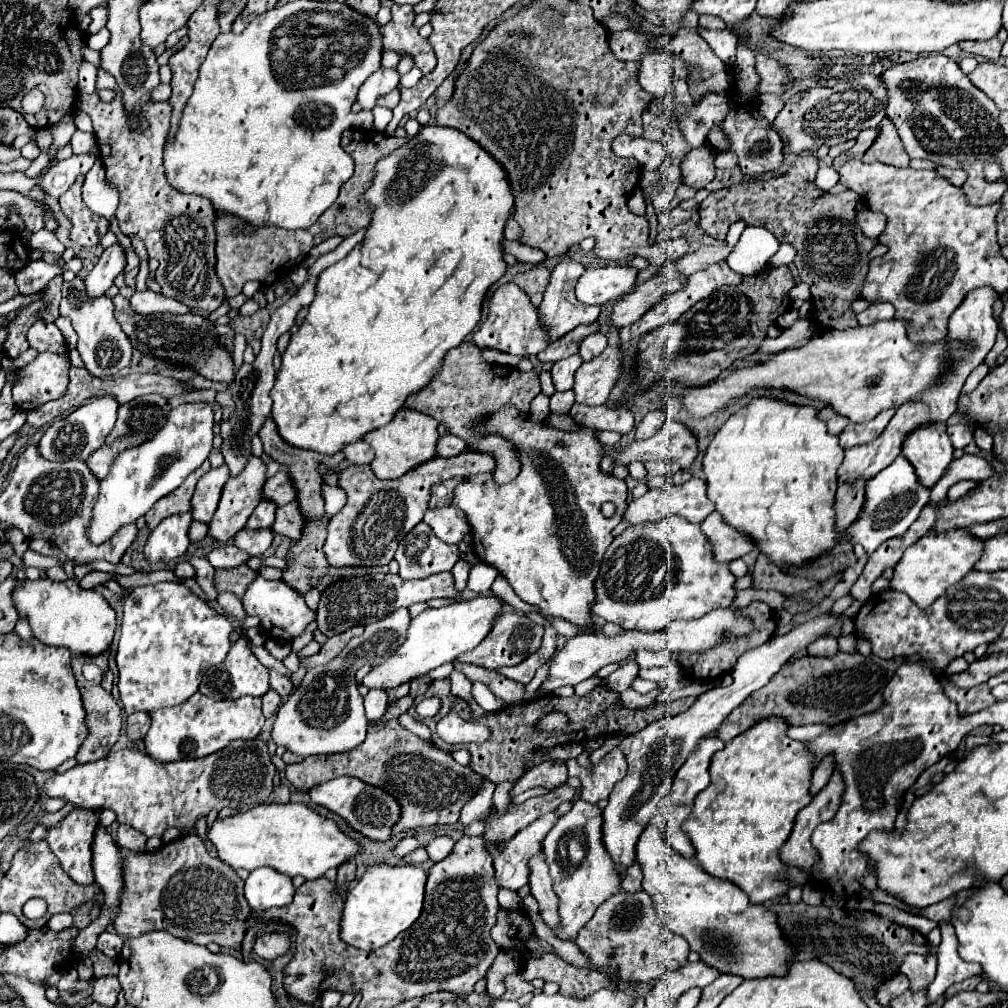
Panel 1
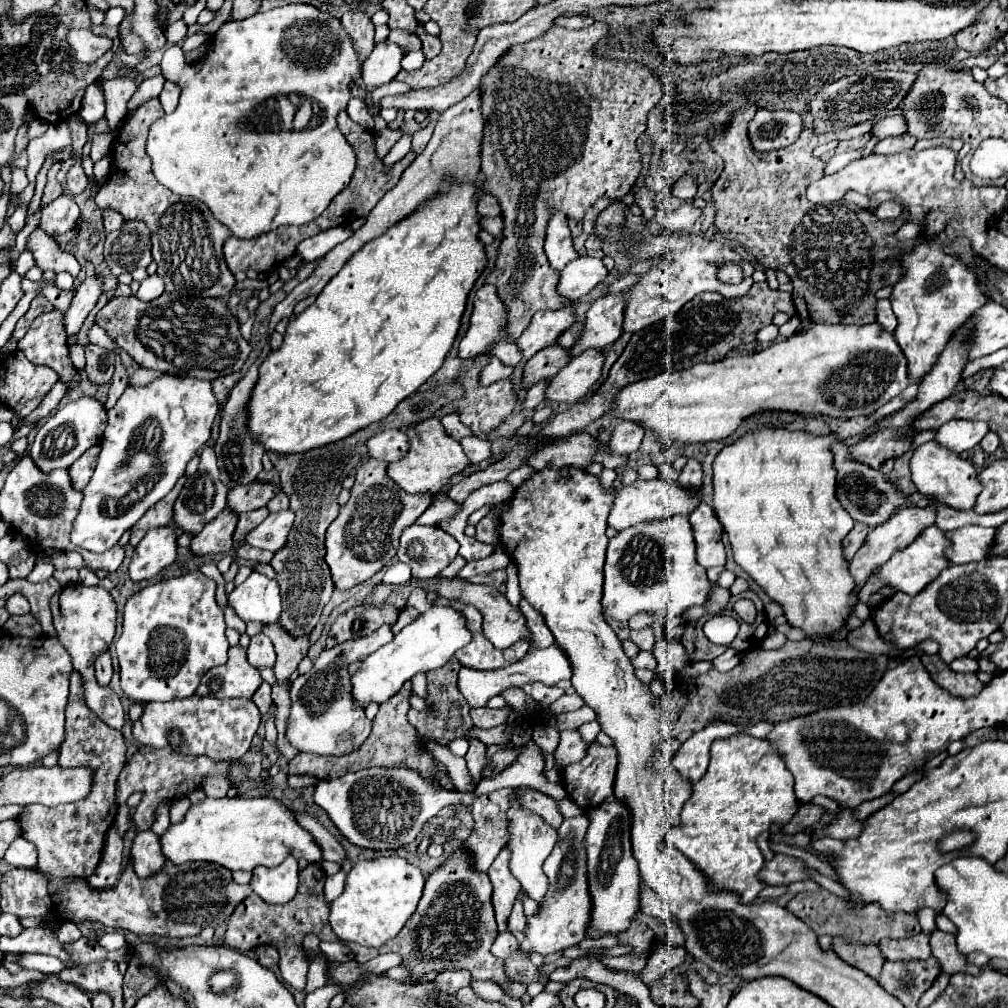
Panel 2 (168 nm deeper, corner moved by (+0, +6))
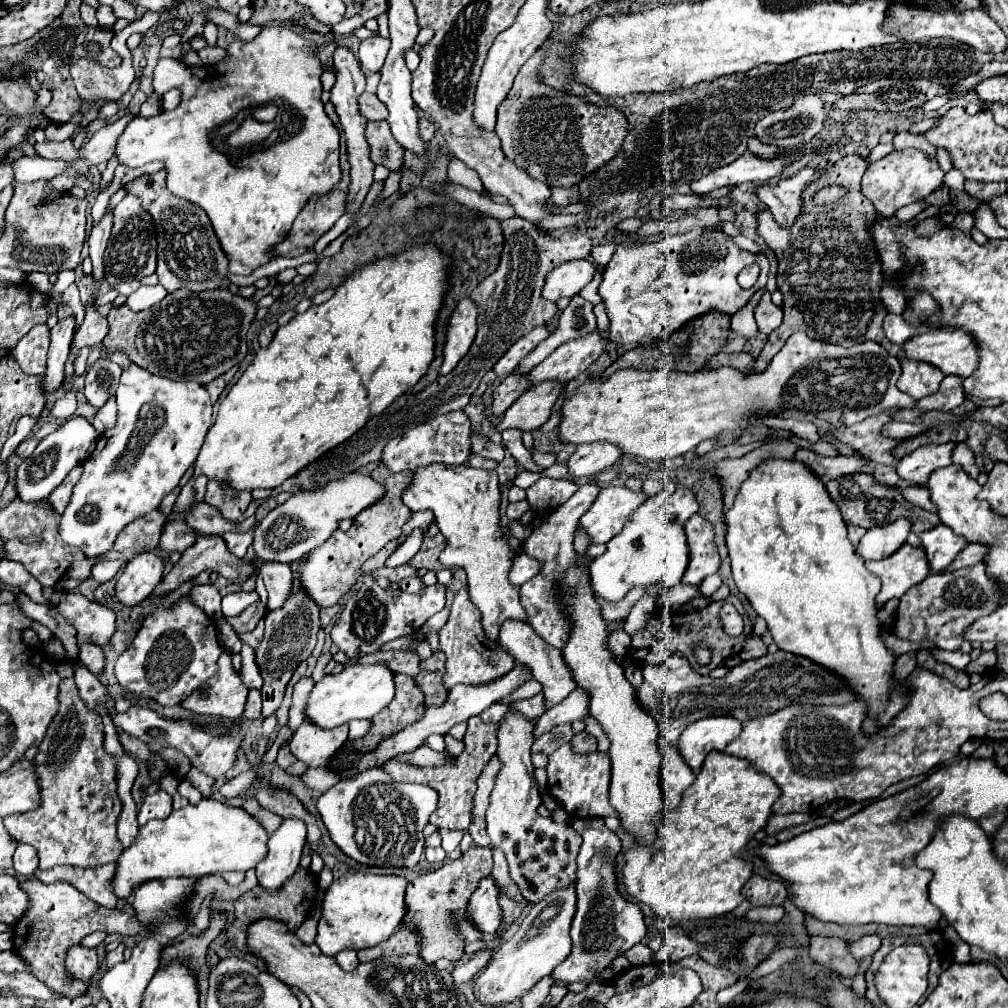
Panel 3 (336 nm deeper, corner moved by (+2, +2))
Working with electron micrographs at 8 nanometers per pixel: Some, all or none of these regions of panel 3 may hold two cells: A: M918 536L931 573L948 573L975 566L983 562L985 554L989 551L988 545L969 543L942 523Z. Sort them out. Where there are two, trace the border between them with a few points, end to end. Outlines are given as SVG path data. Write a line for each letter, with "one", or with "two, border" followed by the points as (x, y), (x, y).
A: two, border (968, 542), (955, 557), (943, 571)

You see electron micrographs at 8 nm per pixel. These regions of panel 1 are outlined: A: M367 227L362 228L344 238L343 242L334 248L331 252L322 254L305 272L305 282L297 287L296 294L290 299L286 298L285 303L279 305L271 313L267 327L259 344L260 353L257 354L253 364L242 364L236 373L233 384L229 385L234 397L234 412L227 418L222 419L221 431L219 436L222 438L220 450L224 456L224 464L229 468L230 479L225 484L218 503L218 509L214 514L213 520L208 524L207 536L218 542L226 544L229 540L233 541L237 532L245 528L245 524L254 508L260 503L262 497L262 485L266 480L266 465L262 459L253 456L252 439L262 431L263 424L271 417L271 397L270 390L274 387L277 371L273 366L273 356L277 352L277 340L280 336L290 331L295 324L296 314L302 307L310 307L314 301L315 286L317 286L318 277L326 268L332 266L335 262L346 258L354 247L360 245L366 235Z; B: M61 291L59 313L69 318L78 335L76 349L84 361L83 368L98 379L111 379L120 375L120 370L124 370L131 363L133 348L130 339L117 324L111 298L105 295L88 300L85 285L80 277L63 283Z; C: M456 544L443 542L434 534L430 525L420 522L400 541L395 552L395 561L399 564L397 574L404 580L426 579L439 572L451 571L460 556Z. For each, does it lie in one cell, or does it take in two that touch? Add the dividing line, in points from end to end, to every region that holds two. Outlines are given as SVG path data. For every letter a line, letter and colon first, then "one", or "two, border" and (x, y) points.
A: two, border (253, 456), (245, 464), (245, 468), (242, 471), (231, 477)
B: one
C: one

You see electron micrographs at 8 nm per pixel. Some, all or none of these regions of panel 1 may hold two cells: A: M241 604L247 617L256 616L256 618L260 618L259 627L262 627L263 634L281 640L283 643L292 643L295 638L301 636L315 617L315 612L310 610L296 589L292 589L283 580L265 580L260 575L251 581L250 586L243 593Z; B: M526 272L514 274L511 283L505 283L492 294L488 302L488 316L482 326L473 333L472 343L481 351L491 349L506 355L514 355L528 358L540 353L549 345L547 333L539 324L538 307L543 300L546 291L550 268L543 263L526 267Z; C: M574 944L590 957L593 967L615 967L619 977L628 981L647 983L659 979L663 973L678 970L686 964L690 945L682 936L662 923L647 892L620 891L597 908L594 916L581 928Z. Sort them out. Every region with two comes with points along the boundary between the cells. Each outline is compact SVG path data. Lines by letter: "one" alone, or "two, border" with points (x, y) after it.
A: one
B: two, border (511, 283), (515, 283), (537, 308)
C: one

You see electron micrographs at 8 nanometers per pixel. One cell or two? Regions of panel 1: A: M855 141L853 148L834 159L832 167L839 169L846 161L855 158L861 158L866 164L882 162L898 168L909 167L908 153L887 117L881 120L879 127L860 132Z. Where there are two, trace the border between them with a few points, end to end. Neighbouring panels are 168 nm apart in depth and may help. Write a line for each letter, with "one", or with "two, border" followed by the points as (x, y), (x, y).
A: two, border (879, 127), (878, 135), (865, 150), (862, 157)

